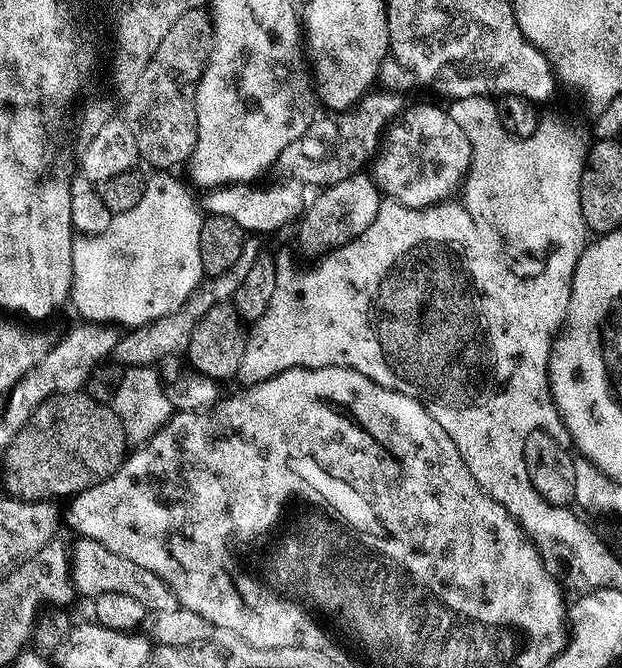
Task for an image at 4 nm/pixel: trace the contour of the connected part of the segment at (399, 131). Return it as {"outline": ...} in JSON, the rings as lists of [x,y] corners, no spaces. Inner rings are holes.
{"outline":[[[416,108],[410,112],[383,137],[382,147],[371,161],[370,175],[387,199],[396,200],[407,208],[431,208],[433,204],[447,201],[451,197],[448,195],[452,191],[453,195],[463,185],[471,162],[470,142],[467,141],[462,127],[454,122],[454,118],[447,111],[435,112],[432,108]]]}

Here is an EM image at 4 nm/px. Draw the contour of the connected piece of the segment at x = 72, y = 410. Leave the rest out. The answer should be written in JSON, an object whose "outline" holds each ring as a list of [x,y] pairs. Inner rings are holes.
{"outline":[[[67,392],[65,396],[51,396],[49,400],[43,400],[41,404],[33,410],[32,417],[28,419],[28,425],[17,434],[10,442],[8,449],[2,453],[2,460],[4,460],[4,488],[8,491],[5,493],[7,493],[11,499],[25,502],[52,502],[57,499],[55,496],[65,496],[65,498],[74,497],[78,495],[79,492],[85,492],[88,488],[98,486],[103,480],[114,475],[120,468],[120,465],[124,463],[129,448],[128,439],[125,438],[124,431],[122,430],[122,422],[108,404],[100,404],[94,398],[90,398],[80,392]]]}

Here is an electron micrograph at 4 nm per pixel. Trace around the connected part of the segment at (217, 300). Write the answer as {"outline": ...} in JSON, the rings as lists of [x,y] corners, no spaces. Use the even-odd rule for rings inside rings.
{"outline":[[[252,242],[245,243],[242,254],[238,254],[238,262],[234,262],[234,266],[230,266],[230,270],[226,270],[226,274],[218,274],[214,278],[205,279],[176,313],[125,331],[121,335],[120,341],[114,346],[111,359],[113,361],[121,360],[121,362],[116,362],[124,366],[131,364],[148,366],[156,362],[152,360],[164,360],[167,356],[178,355],[179,352],[181,355],[187,349],[190,338],[194,334],[194,326],[198,326],[198,322],[202,322],[202,318],[215,304],[227,304],[233,299],[235,292],[246,278],[246,274],[250,274],[250,266],[257,258],[258,252]]]}

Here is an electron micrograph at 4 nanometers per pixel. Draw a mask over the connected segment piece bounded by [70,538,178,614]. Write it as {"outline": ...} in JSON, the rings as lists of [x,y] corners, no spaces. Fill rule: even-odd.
{"outline":[[[77,539],[76,545],[70,548],[70,567],[72,569],[72,587],[87,598],[95,598],[102,594],[126,594],[138,602],[149,613],[162,610],[174,610],[178,601],[170,586],[158,574],[146,570],[146,566],[138,566],[138,562],[130,562],[130,558],[122,558],[122,554],[114,554],[114,550],[106,550],[93,540]]]}

